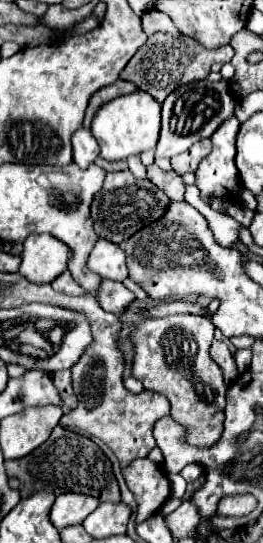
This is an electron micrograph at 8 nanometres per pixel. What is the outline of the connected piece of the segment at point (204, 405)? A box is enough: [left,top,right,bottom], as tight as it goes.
[129,315,227,447]

